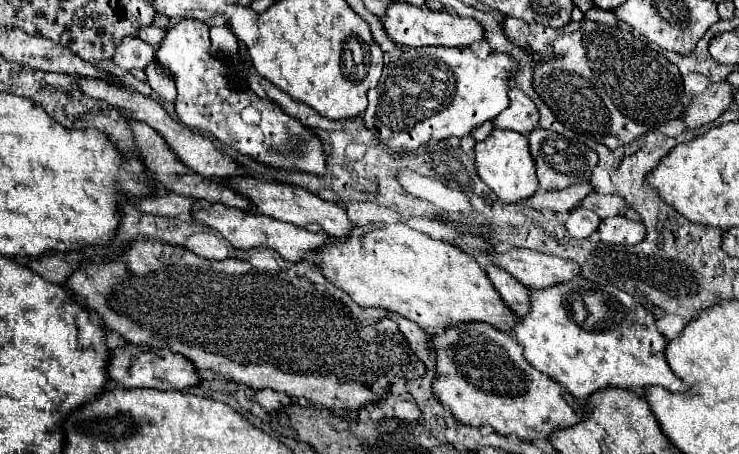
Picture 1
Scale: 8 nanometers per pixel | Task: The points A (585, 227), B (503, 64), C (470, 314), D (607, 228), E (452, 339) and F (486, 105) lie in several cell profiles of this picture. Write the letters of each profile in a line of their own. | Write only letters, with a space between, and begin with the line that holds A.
A
B F
C
D
E

